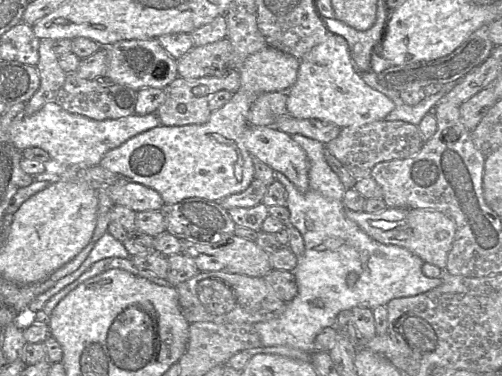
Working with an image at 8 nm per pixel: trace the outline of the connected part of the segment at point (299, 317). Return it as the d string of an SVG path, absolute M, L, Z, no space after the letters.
M301 134L290 135L305 151L309 161L309 190L301 193L295 185L281 172L275 172L275 178L283 184L287 192L286 207L289 210L288 224L293 225L302 235L305 251L297 256L297 266L292 271L295 275L298 293L287 302L284 313L275 319L253 324L264 347L274 345L289 346L304 352L314 353L315 339L325 327L336 325L338 314L354 307L374 309L379 305L387 305L394 298L410 297L428 292L443 282L442 277L432 278L424 275L424 261L406 248L383 244L367 235L356 223L346 217L343 197L347 188L338 175L328 165L324 151L326 146L320 141Z

